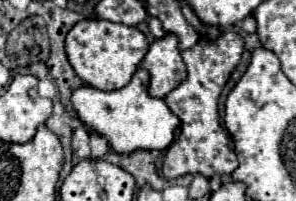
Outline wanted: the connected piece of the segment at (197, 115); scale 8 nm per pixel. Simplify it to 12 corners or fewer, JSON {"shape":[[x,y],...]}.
{"shape":[[233,32],[183,52],[187,78],[165,96],[181,120],[167,180],[231,174],[237,156],[219,96],[239,64]]}

